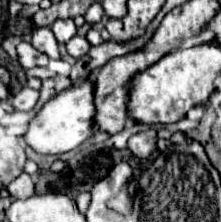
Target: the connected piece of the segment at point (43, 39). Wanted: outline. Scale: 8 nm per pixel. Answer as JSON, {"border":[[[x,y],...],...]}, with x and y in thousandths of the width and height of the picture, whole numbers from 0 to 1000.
{"border":[[[158,126],[158,135],[149,135],[149,180],[140,180],[140,198],[149,198],[176,234],[213,243],[222,261],[240,261],[240,270],[267,261],[267,198],[258,198],[231,126]]]}

